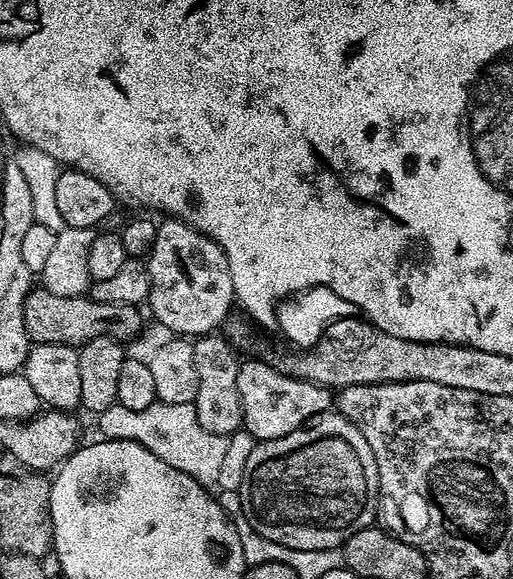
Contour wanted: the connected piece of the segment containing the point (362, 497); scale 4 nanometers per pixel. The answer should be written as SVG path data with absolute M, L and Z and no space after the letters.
M338 412L315 414L294 428L294 432L278 436L278 440L257 442L246 462L238 493L246 520L254 532L266 536L266 540L274 540L274 544L295 550L339 550L354 532L377 521L380 497L378 464L374 452L370 452L370 444L366 444L366 436L362 436L350 420Z

